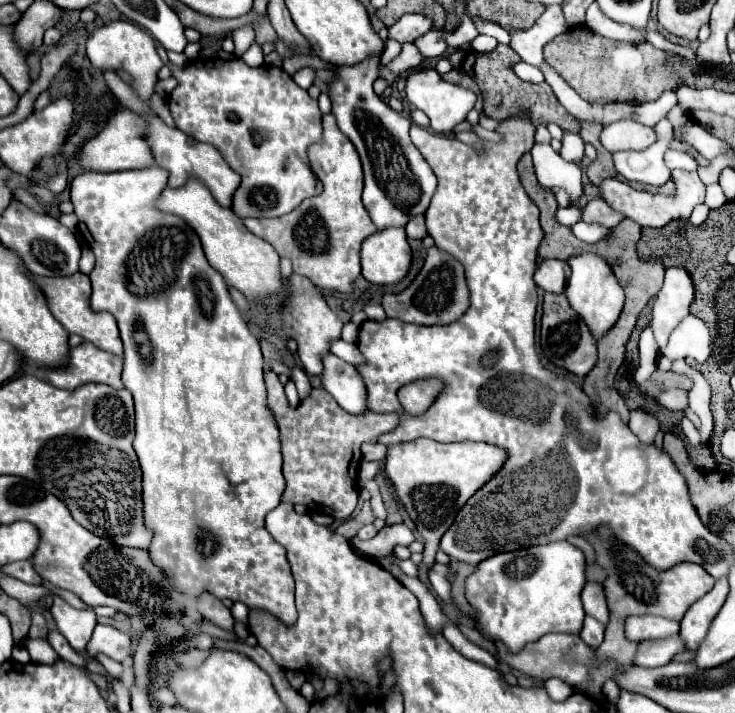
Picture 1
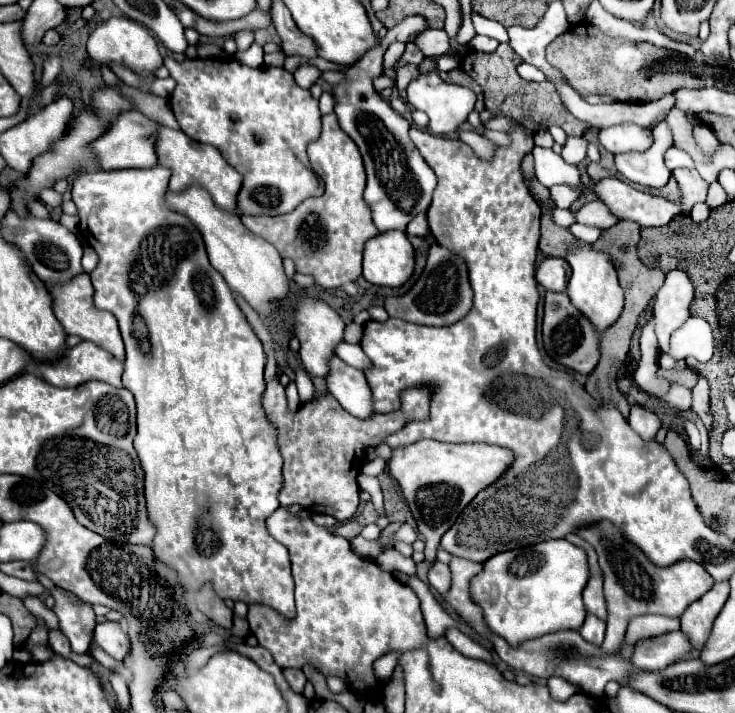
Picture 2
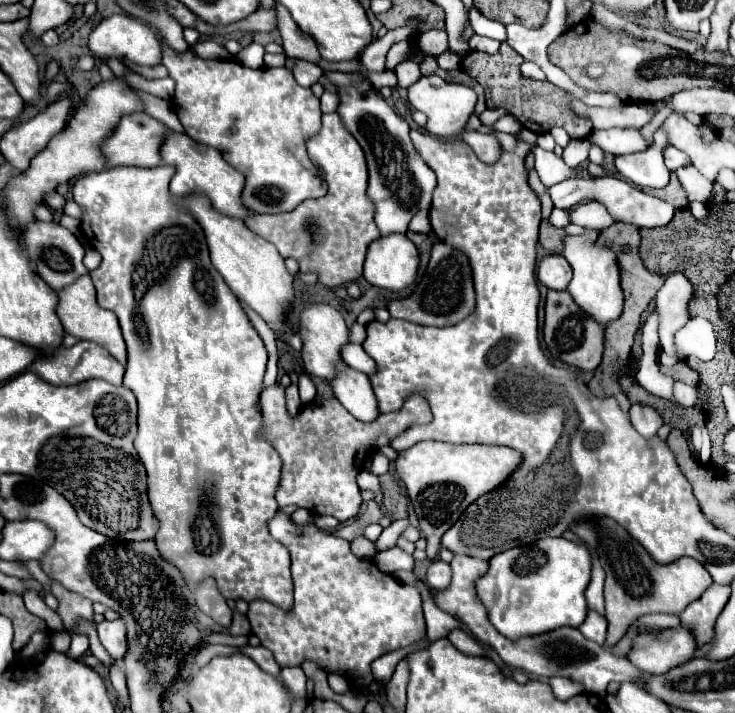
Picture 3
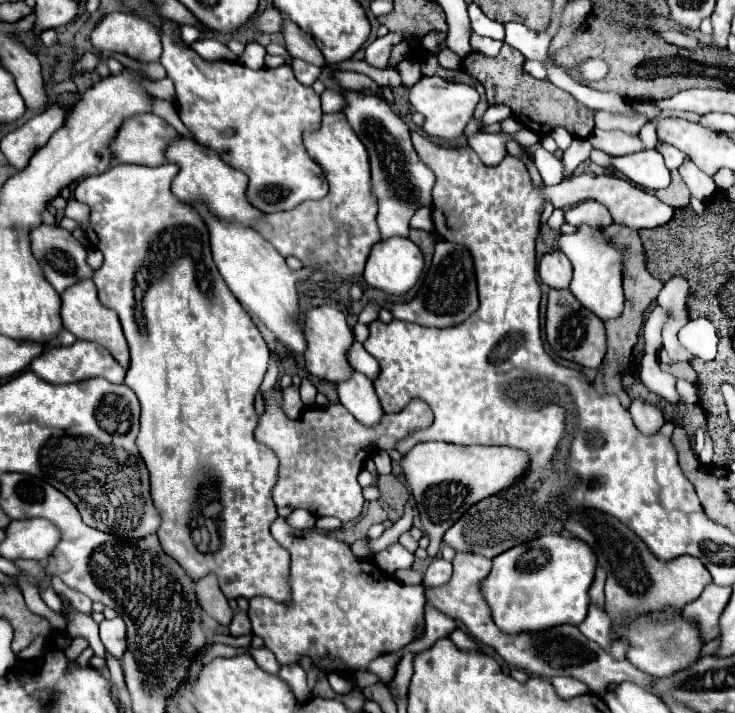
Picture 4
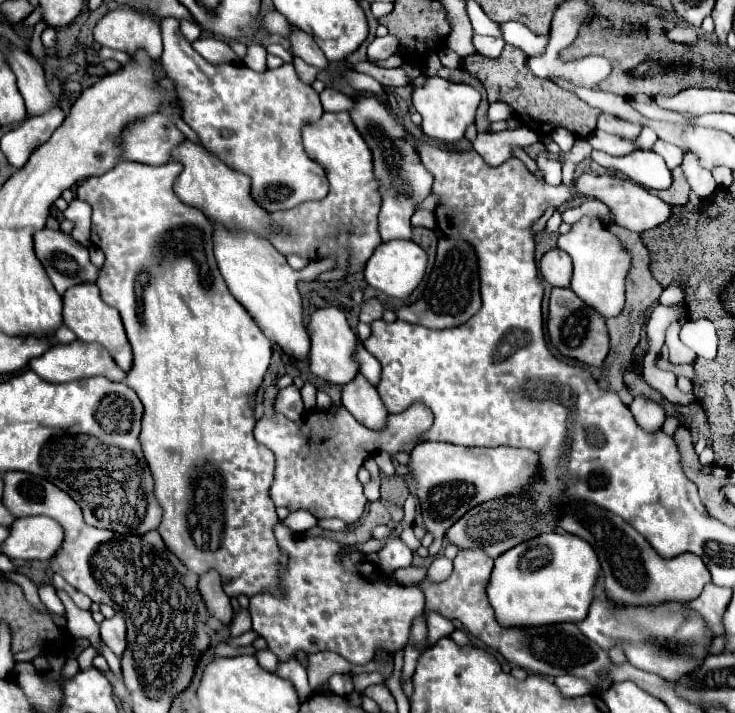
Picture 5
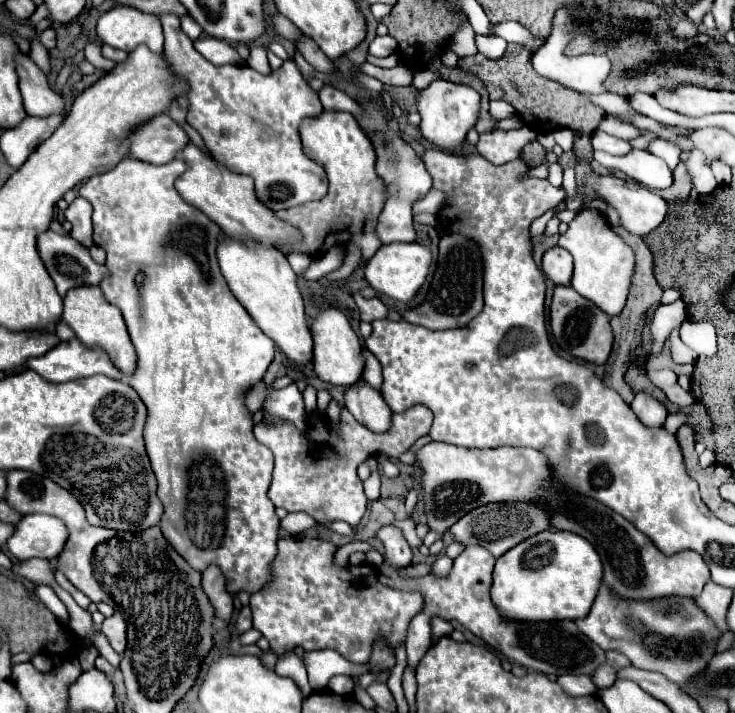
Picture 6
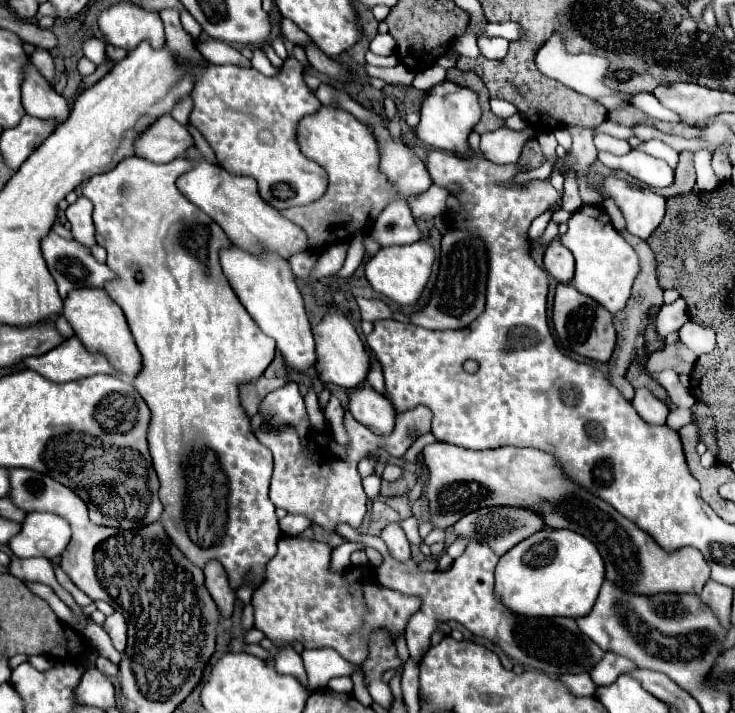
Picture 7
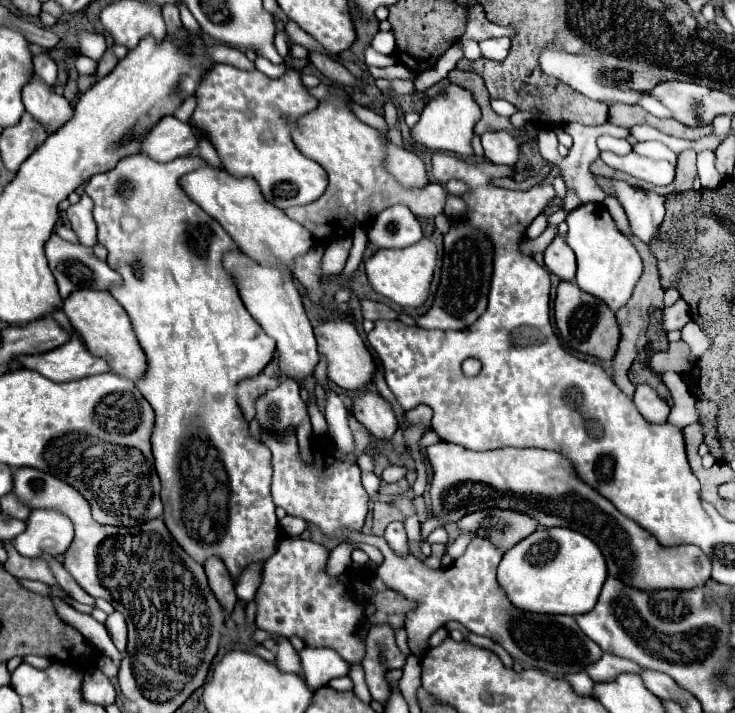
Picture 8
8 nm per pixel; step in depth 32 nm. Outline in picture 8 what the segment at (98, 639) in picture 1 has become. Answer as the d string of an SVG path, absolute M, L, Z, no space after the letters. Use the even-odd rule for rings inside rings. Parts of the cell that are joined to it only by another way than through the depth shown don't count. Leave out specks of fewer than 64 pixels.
M114 612L106 618L104 626L106 626L114 646L124 654L126 652L126 620L124 620L124 616L120 612Z

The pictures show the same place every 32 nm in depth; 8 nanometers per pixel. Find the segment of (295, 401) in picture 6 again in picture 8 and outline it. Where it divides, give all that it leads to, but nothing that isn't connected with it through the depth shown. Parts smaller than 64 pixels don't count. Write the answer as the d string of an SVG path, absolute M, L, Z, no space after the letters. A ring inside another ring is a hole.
M282 378L278 388L260 396L256 402L256 418L266 432L284 432L308 418L306 404L300 398L300 388L296 388L296 380Z

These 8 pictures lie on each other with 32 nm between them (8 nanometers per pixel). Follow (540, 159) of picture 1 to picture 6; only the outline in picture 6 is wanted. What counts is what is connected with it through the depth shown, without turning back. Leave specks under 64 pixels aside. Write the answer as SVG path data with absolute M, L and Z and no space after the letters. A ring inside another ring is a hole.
M544 160L542 164L548 168L548 182L552 186L560 186L562 184L562 166L558 162L548 162L548 160Z

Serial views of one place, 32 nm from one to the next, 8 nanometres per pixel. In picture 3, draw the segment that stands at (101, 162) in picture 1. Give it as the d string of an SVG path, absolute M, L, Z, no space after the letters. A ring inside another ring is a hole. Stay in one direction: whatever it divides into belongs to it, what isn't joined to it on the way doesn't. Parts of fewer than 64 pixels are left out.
M132 112L128 116L122 116L112 134L100 142L100 152L104 154L106 168L116 168L116 166L138 166L138 168L152 168L160 164L160 144L162 136L166 132L166 126L160 124L158 120L150 118L144 112Z

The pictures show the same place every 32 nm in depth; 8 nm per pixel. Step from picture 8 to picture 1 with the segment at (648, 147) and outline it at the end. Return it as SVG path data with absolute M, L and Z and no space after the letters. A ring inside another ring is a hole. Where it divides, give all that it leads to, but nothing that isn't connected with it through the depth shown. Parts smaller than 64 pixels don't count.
M668 150L664 160L666 160L666 166L670 170L674 170L674 168L680 168L680 170L698 170L698 162L694 158L690 158L688 154L684 154L684 152Z

